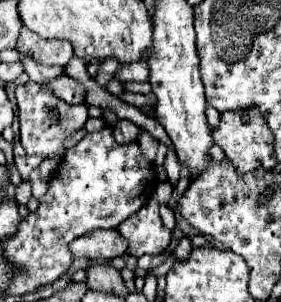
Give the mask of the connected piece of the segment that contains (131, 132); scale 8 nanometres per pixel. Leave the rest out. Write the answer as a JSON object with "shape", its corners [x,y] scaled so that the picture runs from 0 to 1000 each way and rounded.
{"shape":[[[445,394],[423,401],[423,407],[402,421],[402,454],[409,454],[409,467],[431,474],[431,480],[452,480],[452,474],[488,467],[495,447],[502,447],[502,421],[488,421],[480,407],[445,401]]]}

